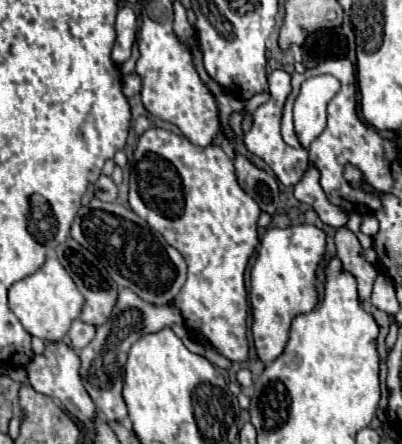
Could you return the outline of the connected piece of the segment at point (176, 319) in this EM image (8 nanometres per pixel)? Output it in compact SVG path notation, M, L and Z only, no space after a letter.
M126 289L120 291L110 319L98 327L96 337L78 353L82 359L80 375L84 387L106 421L122 421L124 417L128 417L128 409L122 397L122 385L124 385L124 363L132 343L138 341L144 333L154 333L160 331L162 327L172 327L174 323L184 323L182 313L174 305L150 307L148 303L142 303L142 299L138 299L138 295L134 295L132 291Z

